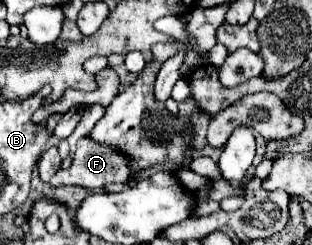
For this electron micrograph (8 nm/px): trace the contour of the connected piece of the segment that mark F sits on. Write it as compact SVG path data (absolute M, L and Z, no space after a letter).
M83 136L77 142L77 150L73 154L73 164L67 170L59 170L53 178L51 178L51 186L63 186L63 184L77 184L83 186L87 190L103 190L107 184L127 184L131 178L135 176L133 168L131 168L131 158L127 158L127 154L123 154L119 148L109 146L109 144L101 144L95 142L91 136Z

